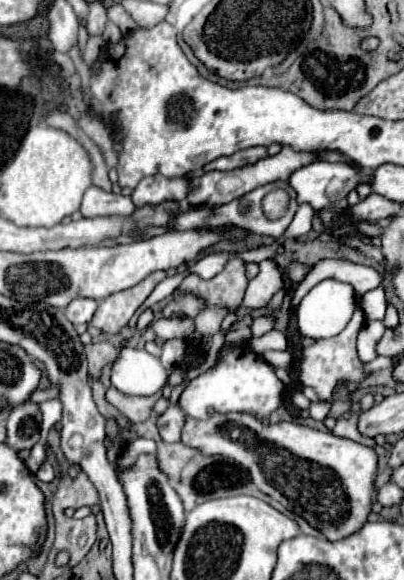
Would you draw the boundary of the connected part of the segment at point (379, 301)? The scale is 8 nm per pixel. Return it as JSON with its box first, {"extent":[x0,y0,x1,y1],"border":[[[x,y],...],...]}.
{"extent":[360,285,386,319],"border":[[[378,285],[376,289],[364,293],[360,297],[360,307],[366,315],[366,319],[384,319],[384,311],[386,311],[386,297],[384,297],[384,289],[382,285]]]}

